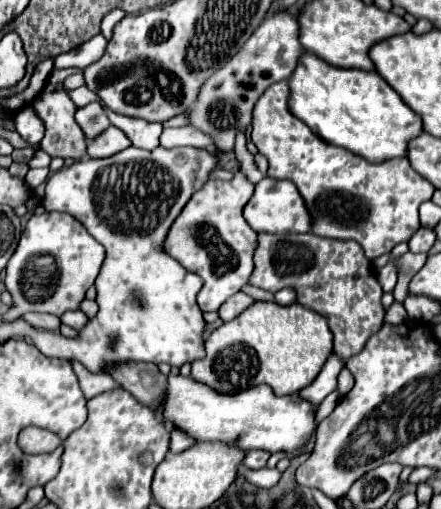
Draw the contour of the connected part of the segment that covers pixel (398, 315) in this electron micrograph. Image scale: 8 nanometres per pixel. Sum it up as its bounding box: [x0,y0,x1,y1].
[384,301,409,325]

